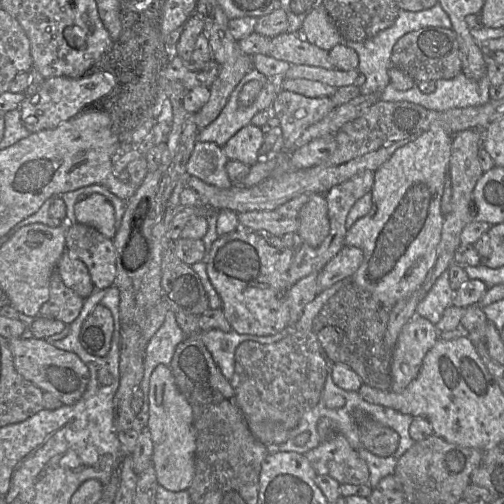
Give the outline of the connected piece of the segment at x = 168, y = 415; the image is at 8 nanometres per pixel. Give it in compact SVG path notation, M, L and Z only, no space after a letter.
M158 365L150 377L147 429L153 442L152 465L158 484L173 492L188 490L195 475L196 438L192 408L178 389L169 366Z

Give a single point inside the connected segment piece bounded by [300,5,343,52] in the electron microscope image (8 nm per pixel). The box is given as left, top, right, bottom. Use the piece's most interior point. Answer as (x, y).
(318, 28)

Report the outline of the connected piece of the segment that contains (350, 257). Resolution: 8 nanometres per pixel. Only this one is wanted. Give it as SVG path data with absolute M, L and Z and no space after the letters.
M344 246L319 272L318 291L324 291L335 283L353 277L364 259L363 251L354 246Z

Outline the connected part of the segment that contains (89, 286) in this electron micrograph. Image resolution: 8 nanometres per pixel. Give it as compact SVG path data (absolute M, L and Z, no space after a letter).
M65 251L60 258L56 271L66 287L86 299L95 290L87 266L78 258Z

